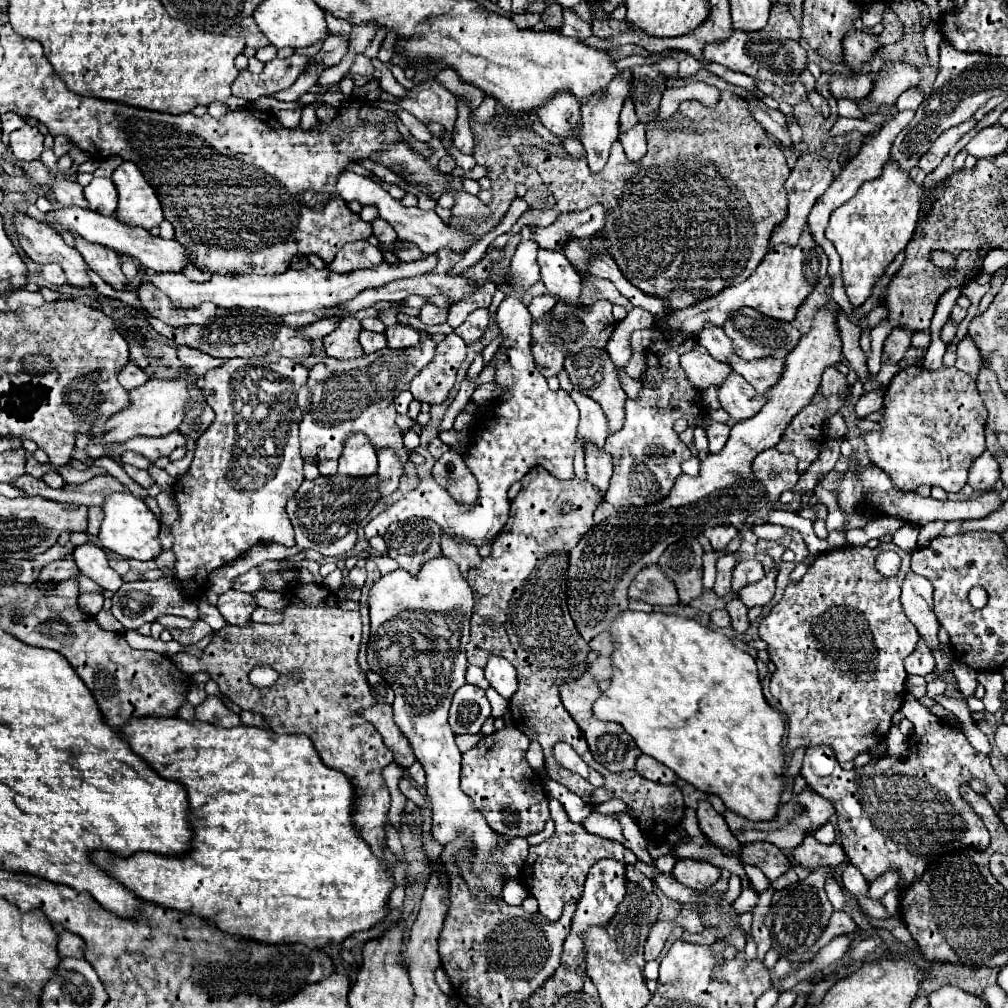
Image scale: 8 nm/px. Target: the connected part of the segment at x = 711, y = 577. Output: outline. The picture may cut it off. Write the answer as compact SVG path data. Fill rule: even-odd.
M705 553L703 557L703 587L705 589L711 589L713 583L715 583L715 561L719 559L717 553Z

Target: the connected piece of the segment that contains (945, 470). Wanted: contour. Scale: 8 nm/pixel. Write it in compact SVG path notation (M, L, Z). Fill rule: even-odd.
M911 365L899 371L889 383L883 397L883 419L879 421L881 429L865 433L863 441L867 445L871 463L883 469L897 489L915 491L921 485L929 485L941 487L947 493L959 493L967 483L971 463L985 451L985 421L987 409L975 387L975 381L967 373L945 365L935 371Z

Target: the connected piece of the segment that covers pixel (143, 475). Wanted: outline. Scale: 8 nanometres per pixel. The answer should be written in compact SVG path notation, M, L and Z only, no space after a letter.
M123 465L123 469L125 469L125 473L127 473L137 485L141 485L141 487L145 487L145 489L149 489L149 487L155 483L145 469L135 469L135 467L131 467L131 465Z

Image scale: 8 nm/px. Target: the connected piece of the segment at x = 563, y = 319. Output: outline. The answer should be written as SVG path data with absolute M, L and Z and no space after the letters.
M599 299L591 305L577 305L577 307L557 301L557 305L549 313L533 321L531 351L539 373L543 373L545 377L557 375L563 369L563 351L579 351L583 347L605 347L617 325L611 307L613 305L607 299Z

